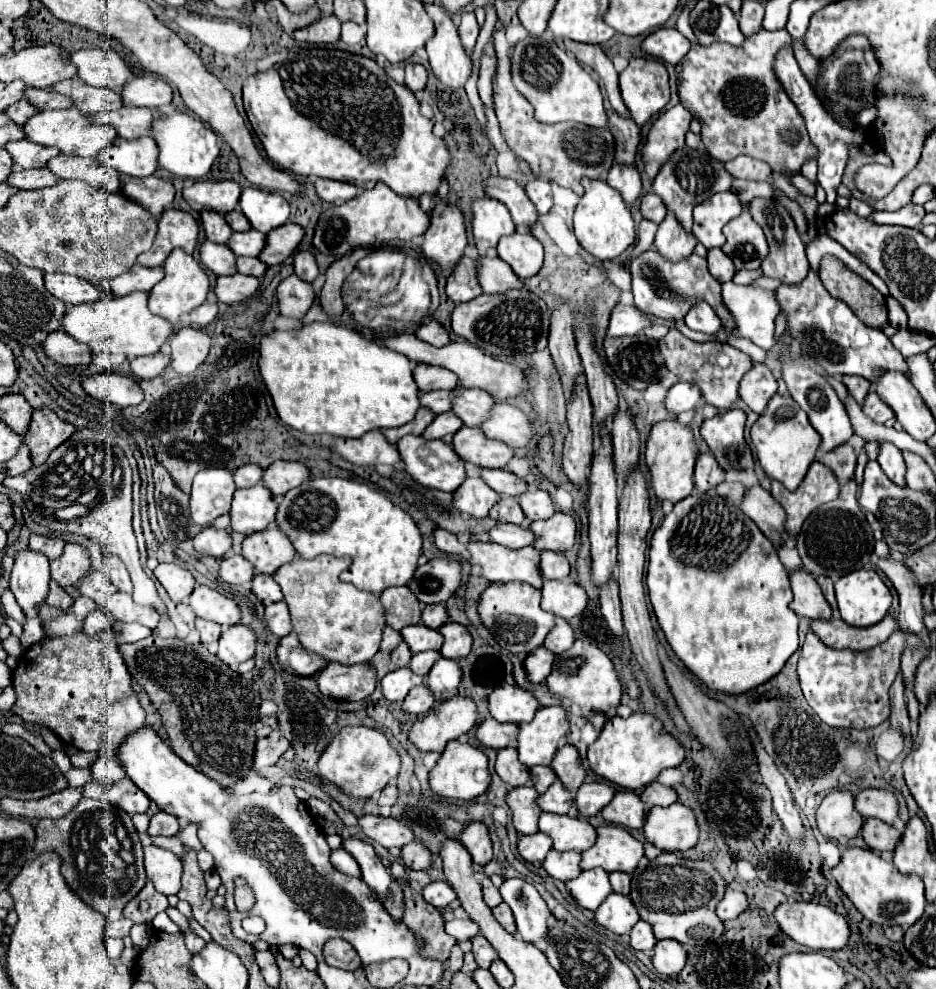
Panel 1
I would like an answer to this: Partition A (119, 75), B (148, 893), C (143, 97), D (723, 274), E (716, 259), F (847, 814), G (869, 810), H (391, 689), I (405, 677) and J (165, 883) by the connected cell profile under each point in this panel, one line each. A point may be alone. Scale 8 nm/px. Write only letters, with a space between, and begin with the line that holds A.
A
B
C
D E
F
G
H I
J

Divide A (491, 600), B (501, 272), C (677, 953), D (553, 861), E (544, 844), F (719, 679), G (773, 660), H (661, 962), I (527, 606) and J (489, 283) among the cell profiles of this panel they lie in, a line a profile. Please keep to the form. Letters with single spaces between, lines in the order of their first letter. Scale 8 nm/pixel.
A I
B J
C H
D
E
F G

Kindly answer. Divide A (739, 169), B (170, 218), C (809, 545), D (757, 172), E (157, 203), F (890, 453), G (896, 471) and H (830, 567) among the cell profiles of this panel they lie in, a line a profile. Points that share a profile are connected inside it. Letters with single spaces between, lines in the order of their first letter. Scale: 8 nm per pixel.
A D
B
C H
E
F G

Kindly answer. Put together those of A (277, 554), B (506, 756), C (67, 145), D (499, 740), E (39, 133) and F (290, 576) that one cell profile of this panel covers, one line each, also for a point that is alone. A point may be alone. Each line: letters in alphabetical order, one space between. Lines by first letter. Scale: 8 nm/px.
A
B
C E
D
F

